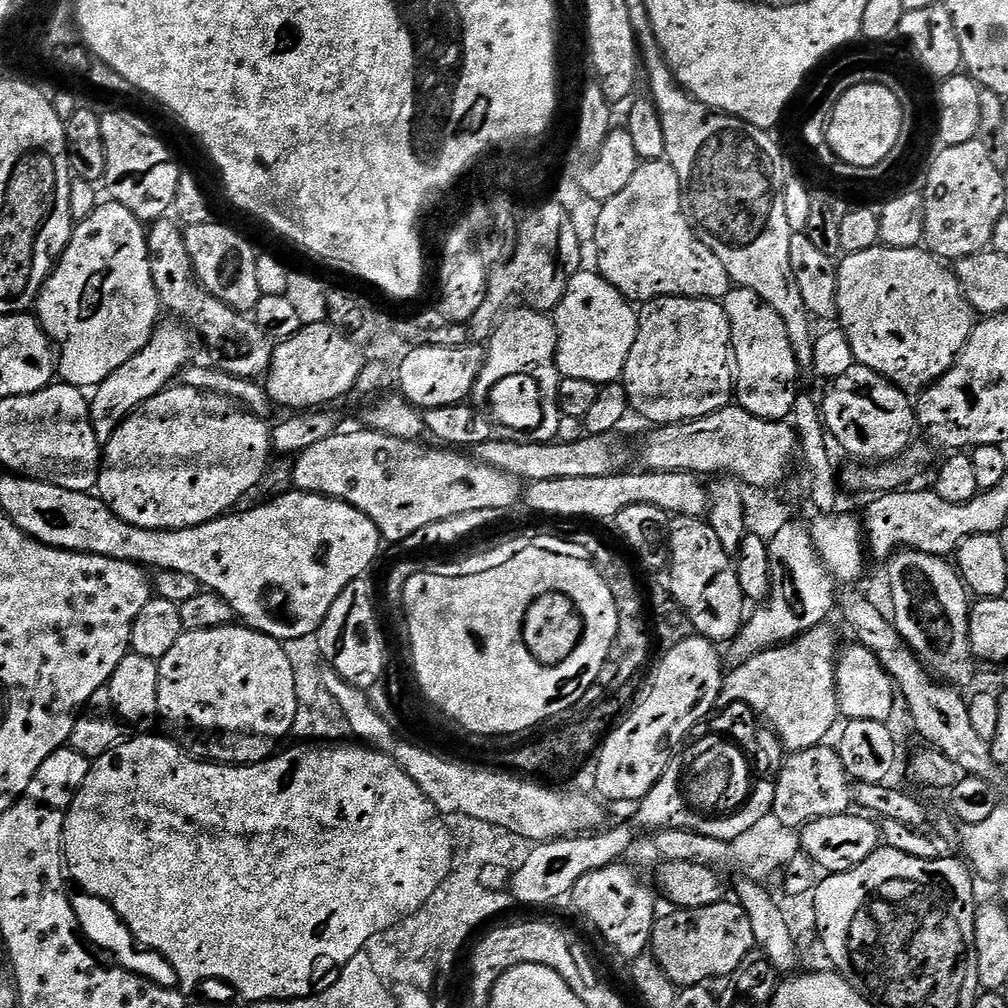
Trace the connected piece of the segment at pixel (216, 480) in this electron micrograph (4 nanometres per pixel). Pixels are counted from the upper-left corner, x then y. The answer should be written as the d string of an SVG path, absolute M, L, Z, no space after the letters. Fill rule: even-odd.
M169 386L130 412L103 445L98 495L118 518L150 530L193 528L217 520L239 505L236 503L268 468L268 456L273 455L272 433L269 425L260 420L259 415L241 410L215 392Z

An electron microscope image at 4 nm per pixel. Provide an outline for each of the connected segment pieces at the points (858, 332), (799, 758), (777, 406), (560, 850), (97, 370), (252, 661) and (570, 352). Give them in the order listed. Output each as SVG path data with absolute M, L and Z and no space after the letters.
M877 246L870 250L847 253L843 259L836 269L836 308L839 327L848 334L856 364L880 373L903 392L923 392L929 384L952 369L952 363L960 356L974 327L972 303L960 287L955 271L948 269L947 272L944 269L947 267L937 257L920 246Z
M817 746L807 748L801 752L793 752L787 758L788 761L780 768L780 777L776 780L776 792L772 796L773 806L771 815L775 823L785 828L799 830L804 825L814 822L818 818L830 818L831 816L842 816L849 811L848 808L854 804L854 788L850 783L850 777L843 766L842 758L835 747Z
M729 287L722 303L732 327L734 396L739 407L763 420L787 421L793 415L798 395L796 379L802 376L787 326L754 290Z
M628 824L618 826L602 833L576 834L571 837L557 837L550 841L537 843L526 858L526 862L513 871L510 878L510 893L515 903L528 906L548 904L562 896L567 897L583 874L602 869L624 858L634 844L634 830Z
M97 203L93 212L73 227L72 237L34 305L36 319L58 349L63 383L81 390L94 390L141 352L162 313L151 277L145 225L126 206L107 203Z
M247 626L234 627L200 629L193 632L184 631L178 638L178 642L174 642L174 646L170 646L168 653L158 661L160 665L160 669L158 670L158 716L161 721L164 719L176 731L174 733L175 739L193 757L218 764L243 766L245 764L262 762L277 751L278 745L276 743L296 724L298 705L296 703L296 687L294 686L294 666L290 666L290 658L286 658L286 650L283 643L275 640L273 636L256 632L253 628Z
M581 270L571 273L562 288L562 295L554 309L556 326L556 368L563 378L582 378L597 386L612 384L624 375L626 358L636 341L636 331L640 325L638 312L624 295L610 282L606 282L599 271Z

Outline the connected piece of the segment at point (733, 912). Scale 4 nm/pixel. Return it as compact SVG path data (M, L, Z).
M723 899L714 906L705 908L676 908L669 916L661 915L652 927L650 952L660 964L661 970L667 976L675 978L677 989L704 986L709 983L707 980L712 980L715 976L736 974L743 959L757 947L754 926L750 924L746 910L739 902L728 903L727 899Z

